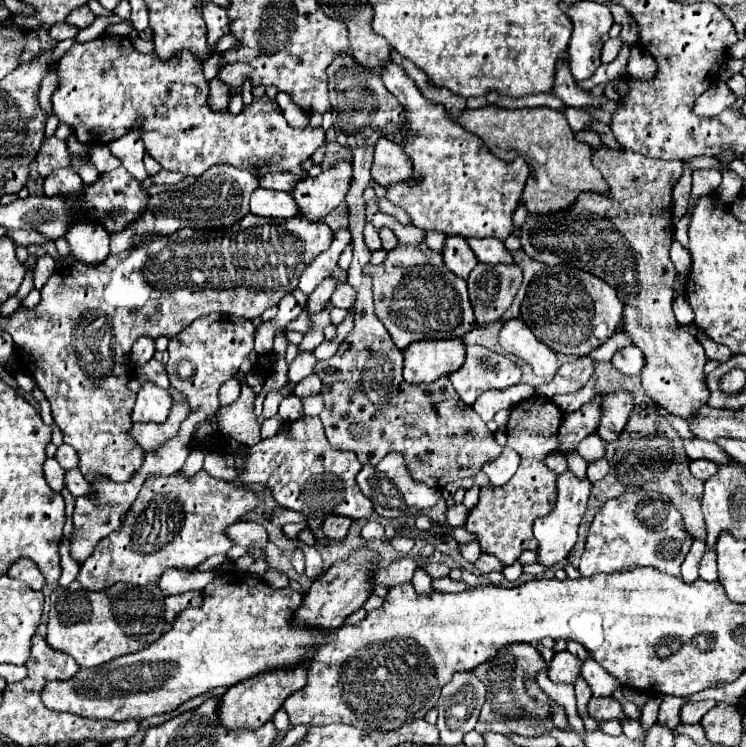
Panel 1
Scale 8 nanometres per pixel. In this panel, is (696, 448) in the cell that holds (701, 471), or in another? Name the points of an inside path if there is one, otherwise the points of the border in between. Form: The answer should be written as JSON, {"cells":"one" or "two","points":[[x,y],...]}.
{"cells":"two","points":[[690,460],[707,459],[712,460],[714,463],[717,463],[718,465]]}

